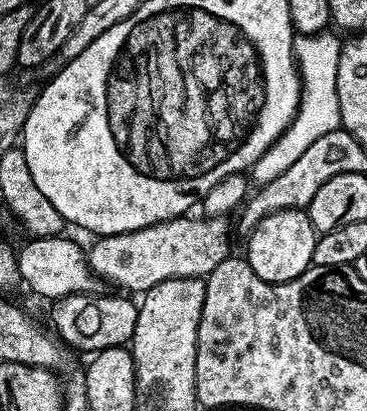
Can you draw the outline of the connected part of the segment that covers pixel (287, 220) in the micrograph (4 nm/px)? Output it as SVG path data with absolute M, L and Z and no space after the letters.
M277 210L259 220L254 230L248 231L247 260L255 276L268 282L286 282L313 265L313 253L318 237L305 210Z

